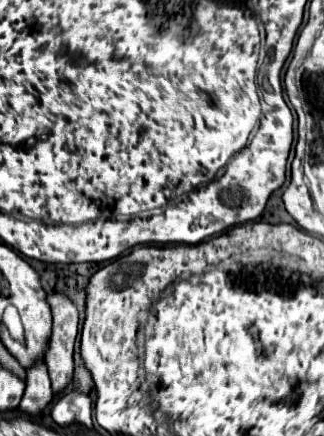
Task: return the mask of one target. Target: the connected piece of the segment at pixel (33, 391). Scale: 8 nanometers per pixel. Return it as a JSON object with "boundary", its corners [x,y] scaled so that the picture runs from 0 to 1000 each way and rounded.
{"boundary":[[[111,833],[99,846],[80,846],[80,856],[80,897],[56,938],[86,956],[111,956],[167,915],[167,901],[136,833]]]}

